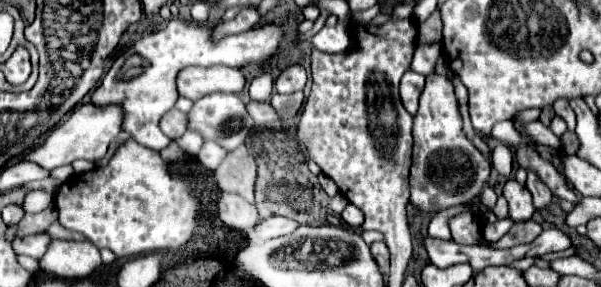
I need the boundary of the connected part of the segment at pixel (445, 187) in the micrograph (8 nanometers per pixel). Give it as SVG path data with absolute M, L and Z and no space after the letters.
M431 72L421 94L419 112L413 122L413 166L411 166L411 204L425 212L471 202L489 178L491 162L465 138L457 98L449 78Z

